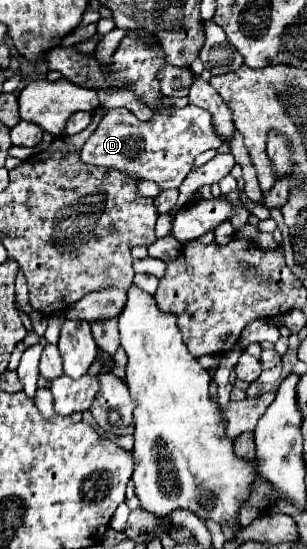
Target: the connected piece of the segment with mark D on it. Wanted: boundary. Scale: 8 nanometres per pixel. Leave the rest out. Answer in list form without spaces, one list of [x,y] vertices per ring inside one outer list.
[[[196,105],[168,107],[148,121],[140,121],[128,109],[106,109],[96,131],[84,143],[80,157],[84,163],[112,167],[138,181],[154,181],[160,191],[168,191],[182,185],[200,153],[218,149],[222,143],[224,141],[212,123],[212,115]]]

